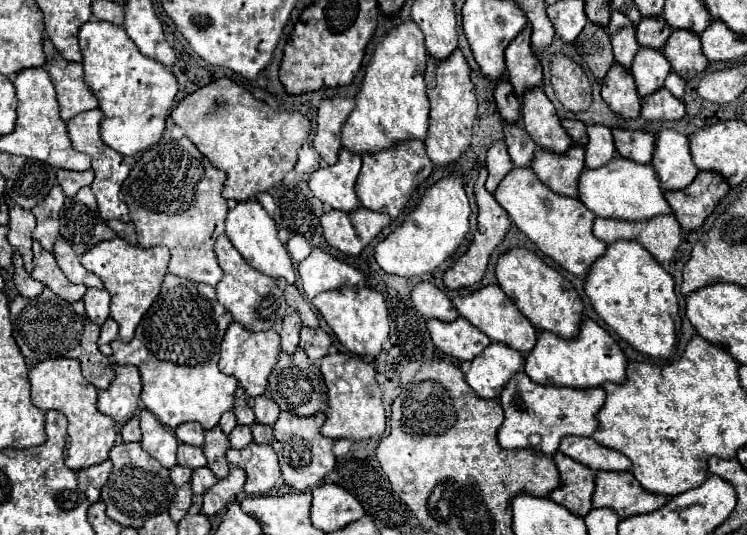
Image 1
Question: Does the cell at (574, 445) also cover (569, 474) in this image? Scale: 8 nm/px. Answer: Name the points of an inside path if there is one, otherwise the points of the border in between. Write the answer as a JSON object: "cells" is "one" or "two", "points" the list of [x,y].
{"cells":"two","points":[[559,451],[595,471]]}

